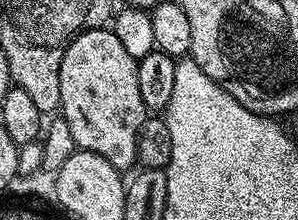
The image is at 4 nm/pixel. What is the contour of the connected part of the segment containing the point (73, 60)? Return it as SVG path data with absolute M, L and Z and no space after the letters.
M103 26L84 30L73 38L63 53L60 68L61 102L58 110L66 124L70 124L70 136L74 136L79 149L94 152L102 156L102 160L110 160L110 164L114 164L114 168L121 172L131 171L137 165L138 132L146 117L142 92L138 92L137 61L119 43L118 36L110 28Z

